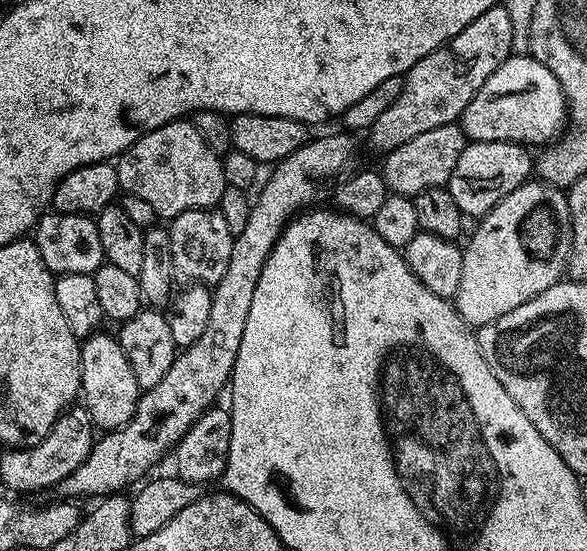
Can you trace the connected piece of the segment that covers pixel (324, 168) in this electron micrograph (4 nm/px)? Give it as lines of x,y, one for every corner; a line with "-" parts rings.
339,132
313,138
296,149
296,153
281,159
271,170
274,172
271,173
270,180
261,184
262,192
258,199
256,195
251,202
244,233
234,236
228,273
224,273
217,287
213,288
208,329
204,329
200,341
185,348
175,358
172,369
164,373
164,381
160,381
160,385
152,385
152,389
139,394
134,416
117,431
105,432
95,442
84,465
80,465
80,469
73,471
63,483
58,484
57,494
62,494
59,496
105,497
111,493
125,492
125,487
133,488
151,474
149,471
169,451
171,454
177,448
190,426
219,402
218,394
227,390
230,372
236,365
236,353
240,353
240,337
244,337
244,325
248,321
248,309
252,309
256,281
260,281
262,266
281,235
284,224
295,213
303,210
302,203
310,203
317,197
321,183
343,183
359,170
358,151
353,140
355,138
347,132

